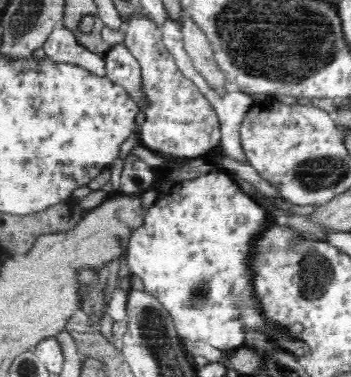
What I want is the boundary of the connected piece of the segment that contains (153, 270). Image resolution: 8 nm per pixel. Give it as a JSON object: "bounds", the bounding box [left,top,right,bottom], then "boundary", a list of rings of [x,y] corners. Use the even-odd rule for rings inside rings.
{"bounds":[126,171,310,357],"boundary":[[[224,171],[207,173],[203,176],[196,177],[193,180],[175,182],[168,192],[160,193],[155,202],[144,213],[143,227],[134,233],[128,243],[128,253],[126,253],[128,266],[132,274],[140,276],[144,282],[144,290],[156,297],[157,301],[171,314],[176,322],[176,330],[180,333],[181,341],[203,341],[214,346],[222,353],[230,353],[238,349],[245,343],[245,336],[249,330],[260,333],[268,338],[276,347],[294,354],[296,357],[303,356],[310,352],[310,347],[306,342],[302,342],[299,338],[292,336],[288,330],[284,330],[283,326],[275,325],[274,322],[267,318],[263,313],[263,307],[260,306],[259,297],[255,293],[255,271],[254,271],[254,255],[258,252],[258,237],[267,229],[270,215],[266,208],[255,200],[254,197],[246,194],[237,184],[233,177]]]}

